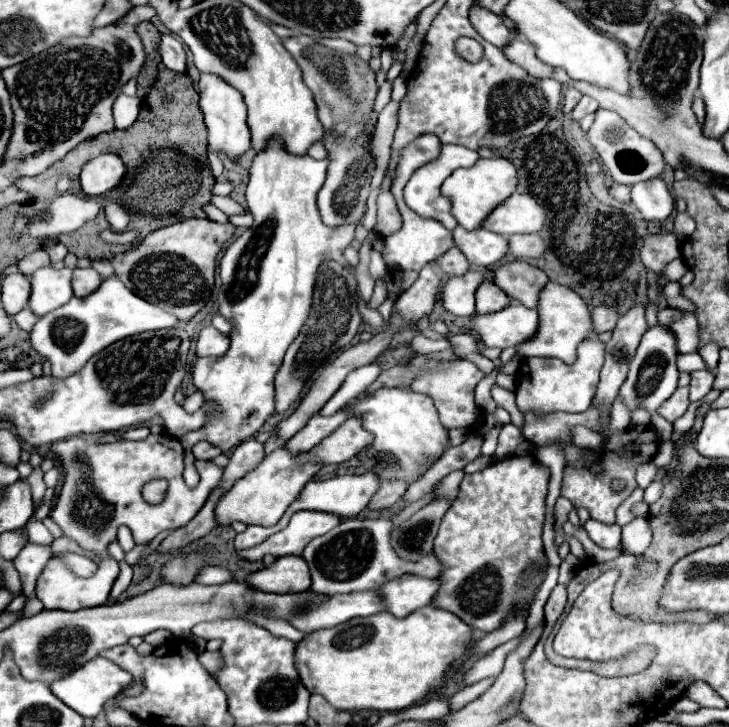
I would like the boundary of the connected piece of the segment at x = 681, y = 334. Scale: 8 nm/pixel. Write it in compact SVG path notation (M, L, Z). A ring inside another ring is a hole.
M678 310L678 312L682 312L682 316L668 326L678 338L678 352L680 354L696 352L698 350L696 348L698 346L698 322L692 312L686 312L686 310Z

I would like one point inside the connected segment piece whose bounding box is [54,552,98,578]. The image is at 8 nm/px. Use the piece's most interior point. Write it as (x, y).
(81, 566)

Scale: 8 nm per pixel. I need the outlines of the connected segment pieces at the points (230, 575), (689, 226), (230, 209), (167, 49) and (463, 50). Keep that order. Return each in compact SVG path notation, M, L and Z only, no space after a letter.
M206 566L204 572L200 574L200 578L196 578L196 582L200 582L200 584L226 584L226 582L234 582L234 572L224 568L224 566Z
M682 212L682 214L676 216L676 220L674 220L674 232L690 236L694 232L694 228L696 228L696 224L694 224L694 220L686 212Z
M214 196L212 198L212 204L218 206L226 216L232 216L232 214L244 214L244 208L240 204L236 204L230 196Z
M162 34L158 52L164 66L168 66L174 72L186 72L186 52L180 40L176 40L170 34Z
M472 38L456 40L456 52L466 62L478 62L484 56L484 48L476 40L472 40Z

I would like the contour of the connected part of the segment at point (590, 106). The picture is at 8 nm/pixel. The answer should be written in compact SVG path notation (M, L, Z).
M582 96L582 100L578 102L578 106L574 108L574 112L570 114L574 120L580 120L580 118L584 118L586 114L590 114L590 112L596 112L598 108L596 108L596 102L590 98L590 96Z

